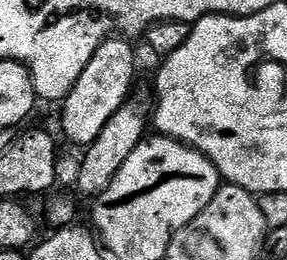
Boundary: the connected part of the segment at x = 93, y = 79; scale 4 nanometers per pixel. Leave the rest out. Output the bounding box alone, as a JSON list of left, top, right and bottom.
[61,36,134,148]

